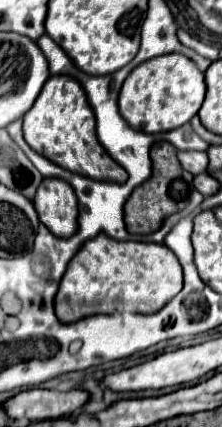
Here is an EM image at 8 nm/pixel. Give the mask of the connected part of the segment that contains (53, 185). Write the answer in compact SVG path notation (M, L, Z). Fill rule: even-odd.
M43 178L33 198L39 220L55 236L71 236L77 228L77 196L61 178Z

